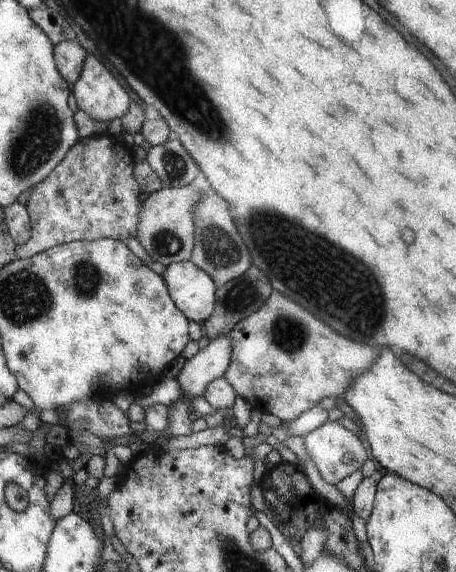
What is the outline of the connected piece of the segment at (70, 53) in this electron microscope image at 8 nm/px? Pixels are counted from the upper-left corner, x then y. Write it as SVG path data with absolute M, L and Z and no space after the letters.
M76 40L62 41L54 46L54 60L57 62L59 73L73 84L82 73L86 57L87 51Z

